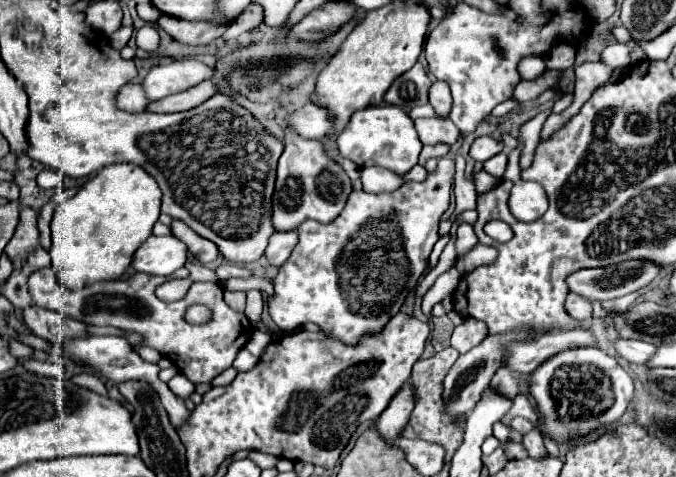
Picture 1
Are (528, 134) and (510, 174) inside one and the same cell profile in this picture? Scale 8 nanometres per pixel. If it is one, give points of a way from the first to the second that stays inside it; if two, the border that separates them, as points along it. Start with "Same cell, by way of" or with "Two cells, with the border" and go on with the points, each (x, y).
Two cells, with the border (517, 144), (521, 145), (519, 166), (522, 171)

